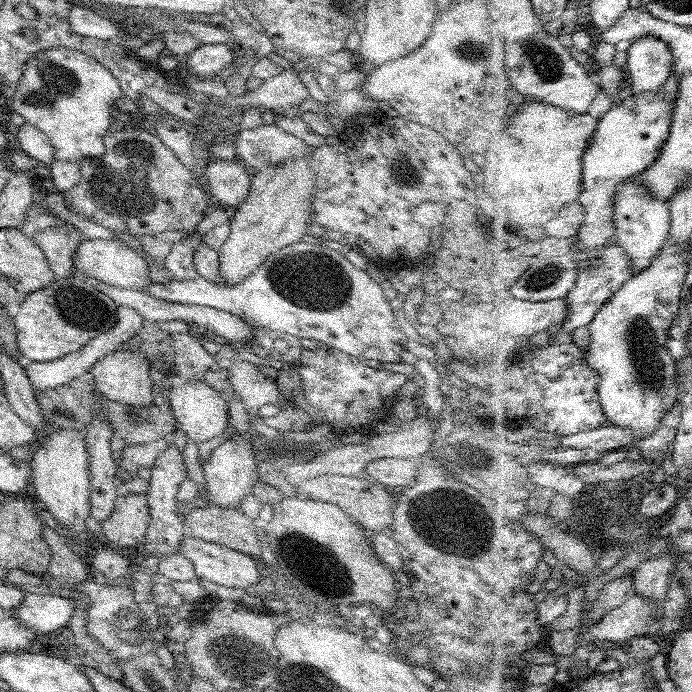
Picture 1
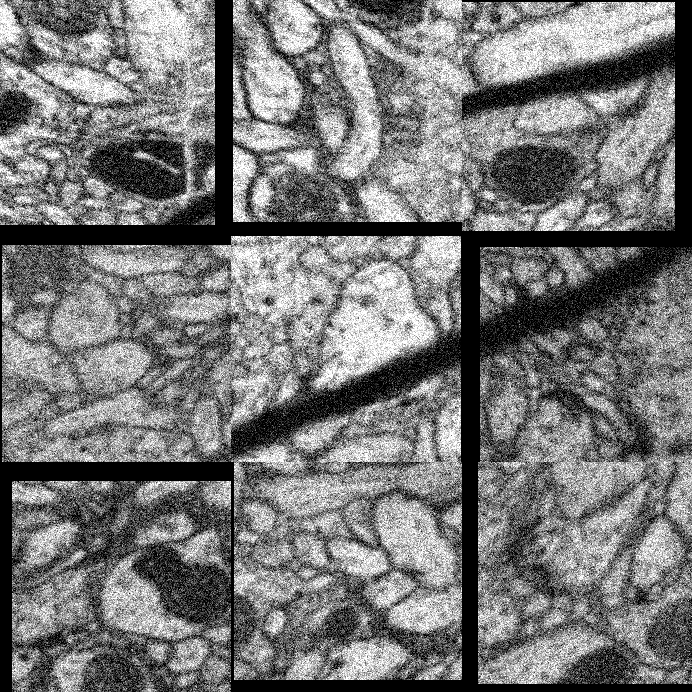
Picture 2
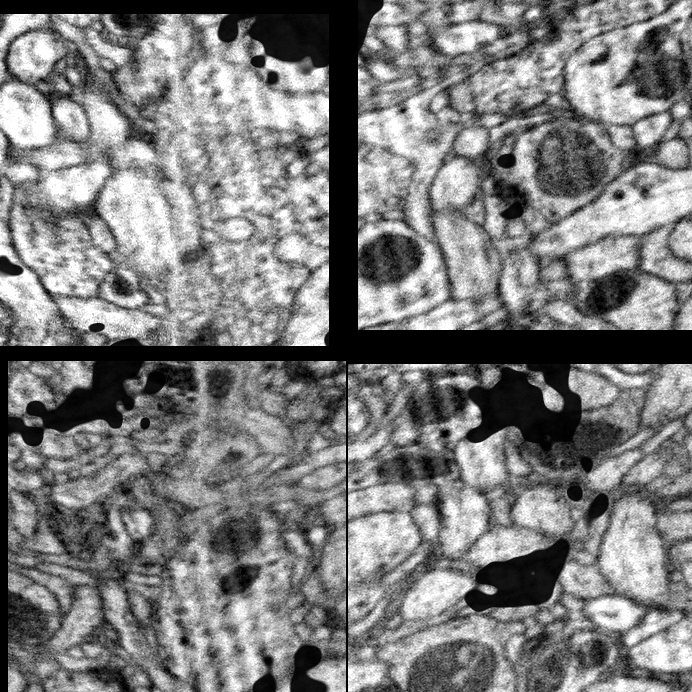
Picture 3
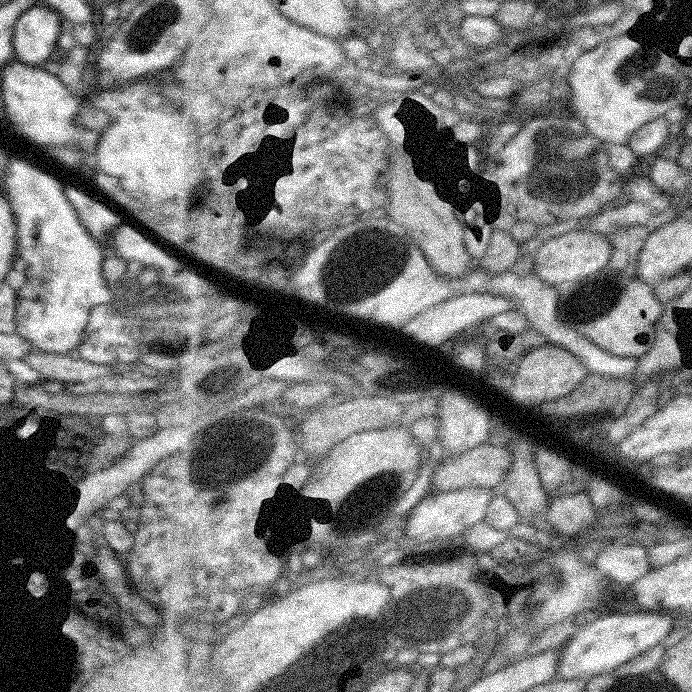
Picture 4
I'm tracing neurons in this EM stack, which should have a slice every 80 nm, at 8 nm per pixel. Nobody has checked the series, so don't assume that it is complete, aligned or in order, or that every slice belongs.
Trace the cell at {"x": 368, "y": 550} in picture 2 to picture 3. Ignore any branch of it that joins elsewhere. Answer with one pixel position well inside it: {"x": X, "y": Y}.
{"x": 614, "y": 612}

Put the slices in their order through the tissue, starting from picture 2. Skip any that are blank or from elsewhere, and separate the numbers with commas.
2, 3, 4, 1

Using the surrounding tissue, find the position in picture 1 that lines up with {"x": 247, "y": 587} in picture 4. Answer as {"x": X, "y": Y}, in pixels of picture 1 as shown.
{"x": 424, "y": 645}

